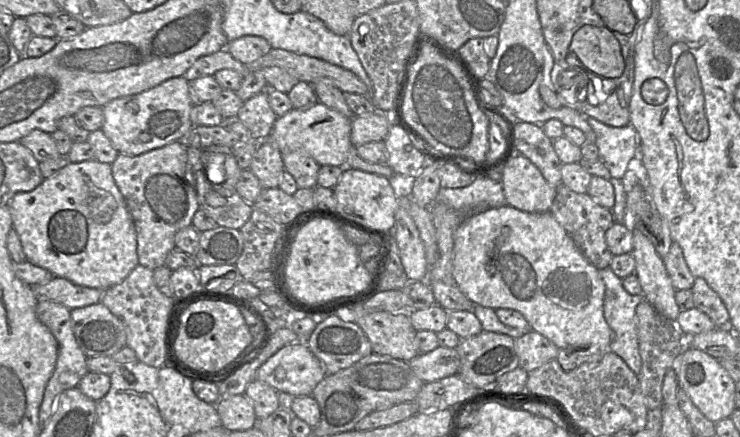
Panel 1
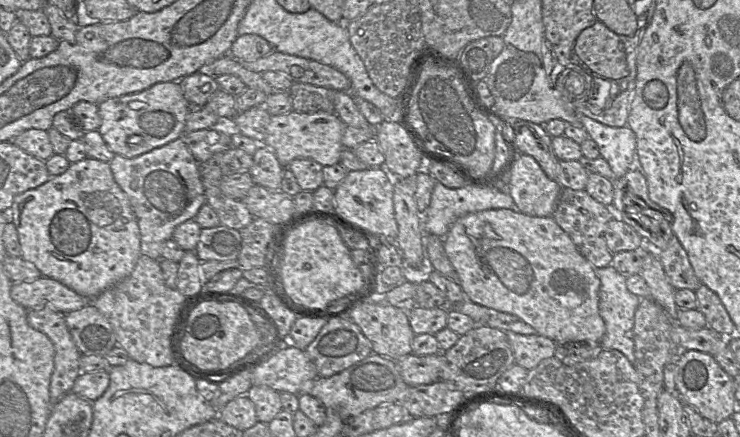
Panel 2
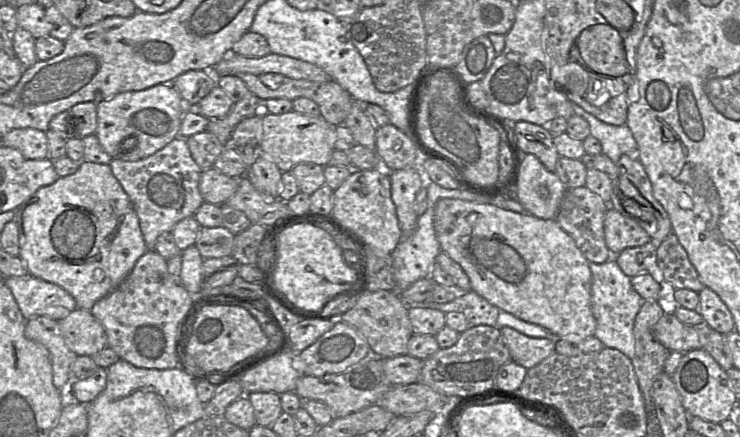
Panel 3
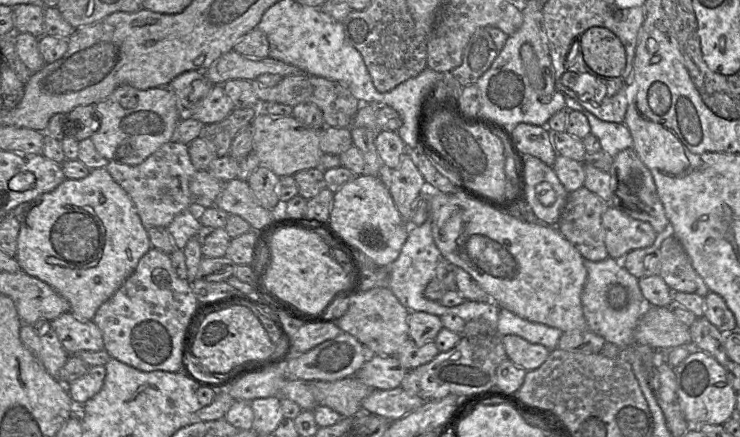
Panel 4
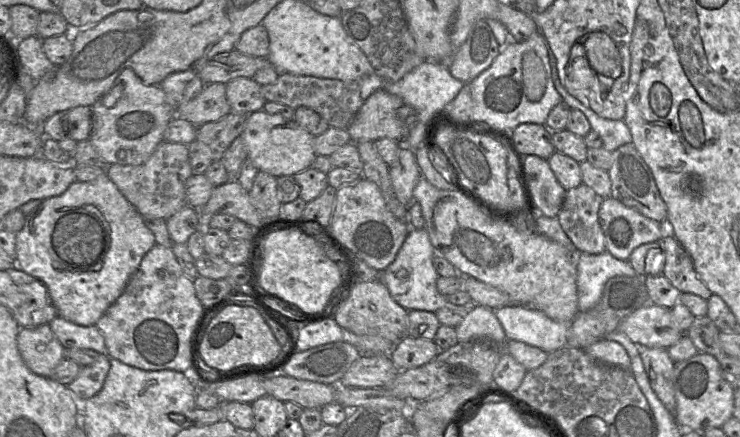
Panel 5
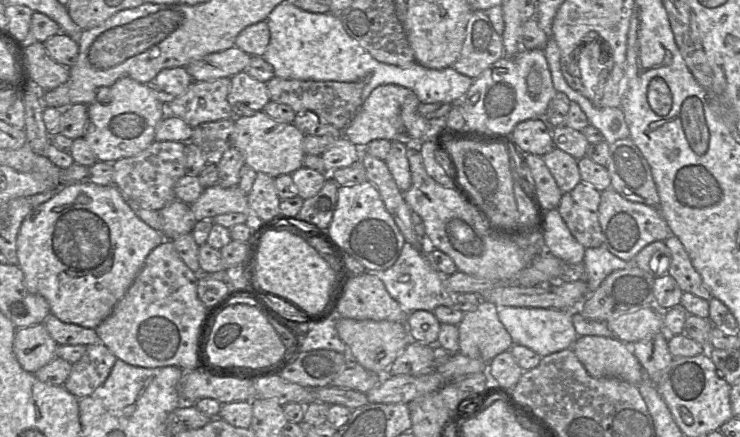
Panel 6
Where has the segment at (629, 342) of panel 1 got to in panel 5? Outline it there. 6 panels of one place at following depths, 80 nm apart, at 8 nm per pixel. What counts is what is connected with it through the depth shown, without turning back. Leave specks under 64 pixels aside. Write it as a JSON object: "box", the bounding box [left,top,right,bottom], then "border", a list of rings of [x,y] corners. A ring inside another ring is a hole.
{"box":[576,250,638,312],"border":[[[607,250],[601,254],[578,254],[576,269],[580,312],[591,310],[598,304],[604,286],[610,278],[638,275],[627,260],[617,259]]]}

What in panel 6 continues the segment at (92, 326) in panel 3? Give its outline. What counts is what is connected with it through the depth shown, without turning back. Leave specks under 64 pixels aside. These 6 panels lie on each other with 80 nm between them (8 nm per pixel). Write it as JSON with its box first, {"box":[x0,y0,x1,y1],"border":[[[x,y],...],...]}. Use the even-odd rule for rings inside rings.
{"box":[42,313,101,345],"border":[[[51,313],[42,324],[58,345],[89,345],[101,342],[95,329],[62,322]]]}

